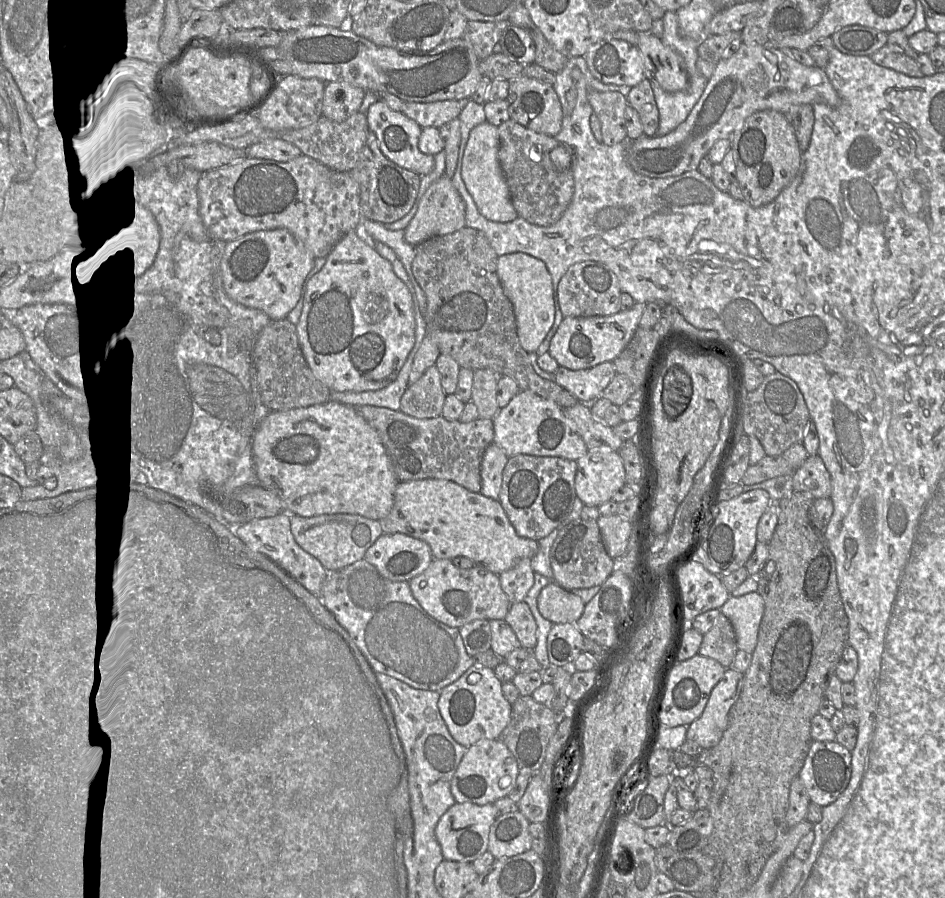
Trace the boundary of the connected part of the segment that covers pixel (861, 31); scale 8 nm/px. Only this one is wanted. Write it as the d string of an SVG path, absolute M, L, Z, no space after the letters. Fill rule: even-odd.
M845 26L831 35L840 52L852 56L871 56L887 44L888 33L861 26Z

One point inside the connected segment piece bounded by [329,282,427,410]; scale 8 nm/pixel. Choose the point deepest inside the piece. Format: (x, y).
(389, 396)

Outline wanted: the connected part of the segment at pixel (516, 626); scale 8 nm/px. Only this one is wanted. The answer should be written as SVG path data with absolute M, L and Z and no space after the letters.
M525 602L511 604L504 620L510 625L523 648L535 648L537 624L529 606Z

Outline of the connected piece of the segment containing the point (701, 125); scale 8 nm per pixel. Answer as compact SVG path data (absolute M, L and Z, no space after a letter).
M741 43L729 58L722 59L717 63L713 75L707 81L705 90L687 118L665 135L643 135L639 139L629 142L626 161L633 171L646 177L666 178L681 175L687 171L697 170L700 161L707 156L714 143L719 139L729 138L751 114L766 109L784 113L793 105L813 105L815 103L824 103L831 107L841 104L841 99L824 69L816 65L805 66L792 58L788 51L773 47L770 43L764 45Z

